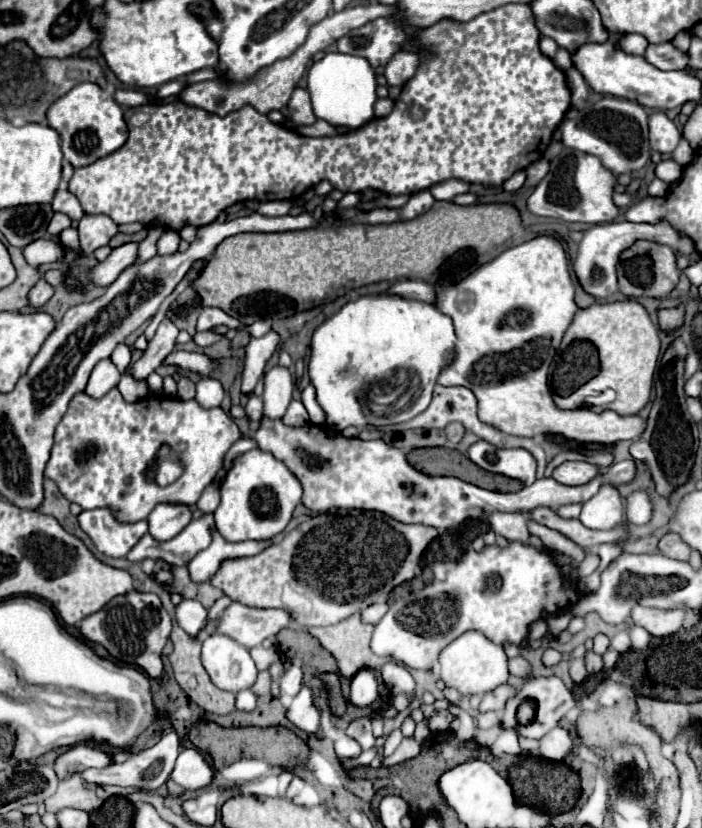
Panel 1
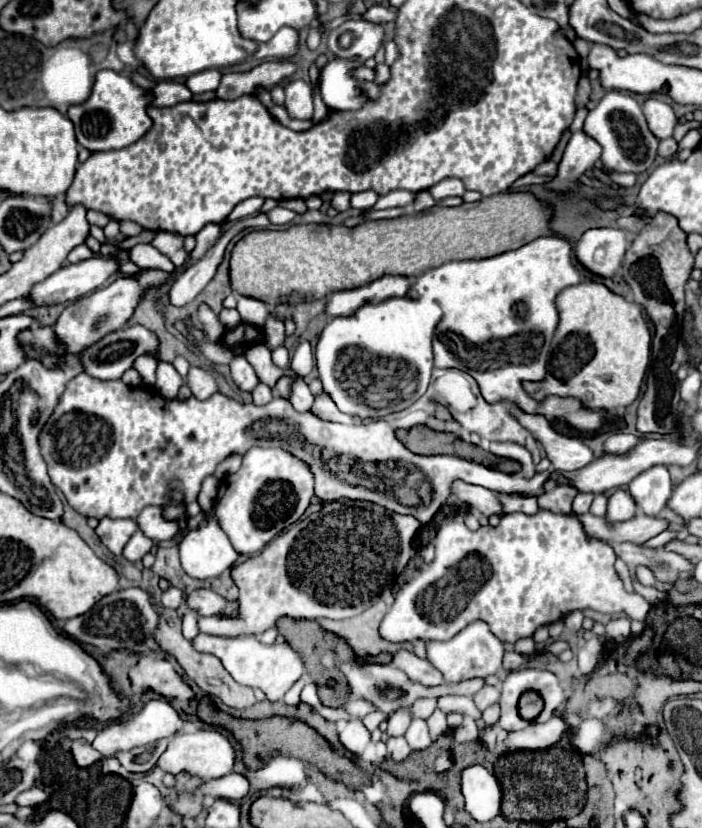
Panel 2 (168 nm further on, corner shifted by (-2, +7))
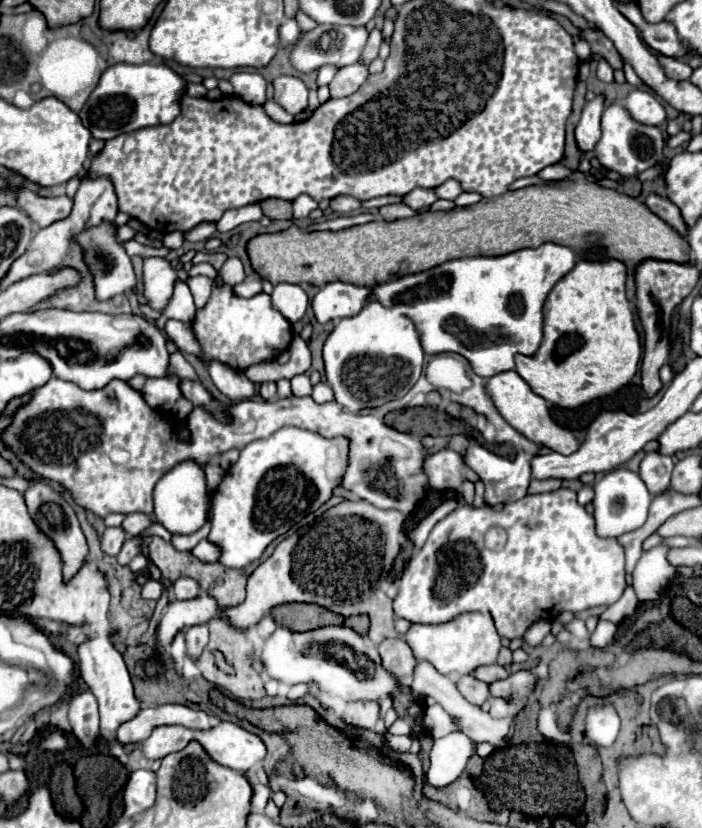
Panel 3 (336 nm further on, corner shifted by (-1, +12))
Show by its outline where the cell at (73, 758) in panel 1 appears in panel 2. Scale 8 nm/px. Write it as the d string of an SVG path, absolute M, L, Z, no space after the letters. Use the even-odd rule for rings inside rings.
M151 701L151 703L143 705L141 711L131 713L131 715L123 717L121 721L111 723L107 729L99 731L97 739L93 741L93 747L95 747L101 755L109 757L109 755L115 755L115 753L121 753L121 751L131 751L133 747L143 747L143 745L155 743L155 741L165 739L165 737L169 739L169 737L173 737L175 733L187 729L189 725L191 725L191 723L185 721L185 719L181 719L181 717L177 715L177 711L175 711L167 701Z

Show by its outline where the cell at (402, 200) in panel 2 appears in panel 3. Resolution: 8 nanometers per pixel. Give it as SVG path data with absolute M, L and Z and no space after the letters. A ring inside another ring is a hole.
M414 188L414 190L408 192L402 200L404 200L404 204L408 204L410 208L420 210L420 208L430 206L430 204L436 200L436 194L434 194L434 190L430 190L430 188Z

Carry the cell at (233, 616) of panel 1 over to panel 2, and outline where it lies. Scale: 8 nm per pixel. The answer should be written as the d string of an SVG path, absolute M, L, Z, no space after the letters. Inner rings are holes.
M195 589L185 597L185 603L191 611L197 615L229 615L233 617L237 613L235 601L225 601L221 595L209 591L209 589Z

